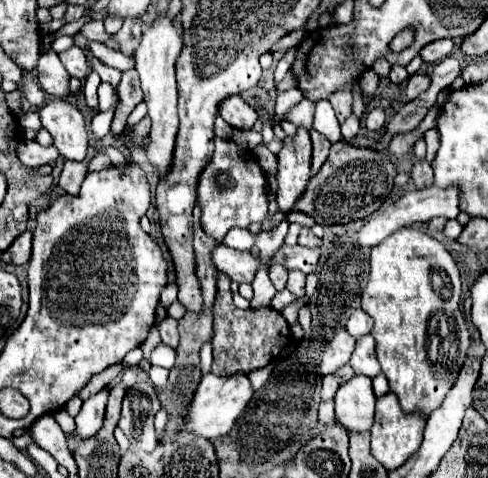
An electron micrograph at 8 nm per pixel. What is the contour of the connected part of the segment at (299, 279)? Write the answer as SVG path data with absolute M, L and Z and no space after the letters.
M289 271L289 281L287 281L287 289L297 295L297 297L303 297L305 295L305 273L301 271Z

